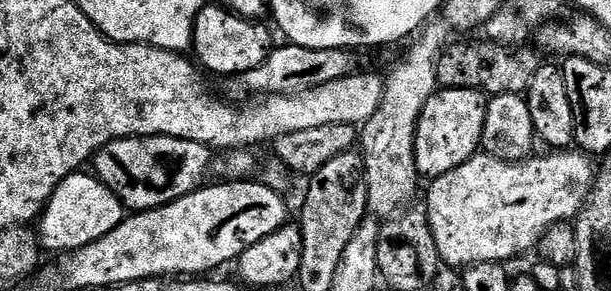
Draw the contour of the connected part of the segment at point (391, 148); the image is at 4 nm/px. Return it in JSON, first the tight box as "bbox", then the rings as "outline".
{"bbox":[359,51,439,218],"outline":[[[408,51],[404,53],[403,60],[385,80],[385,94],[379,110],[371,114],[359,132],[359,151],[365,157],[368,211],[377,218],[391,215],[396,208],[404,209],[414,199],[413,191],[419,181],[415,162],[415,130],[423,106],[439,88],[437,62],[421,60]]]}

